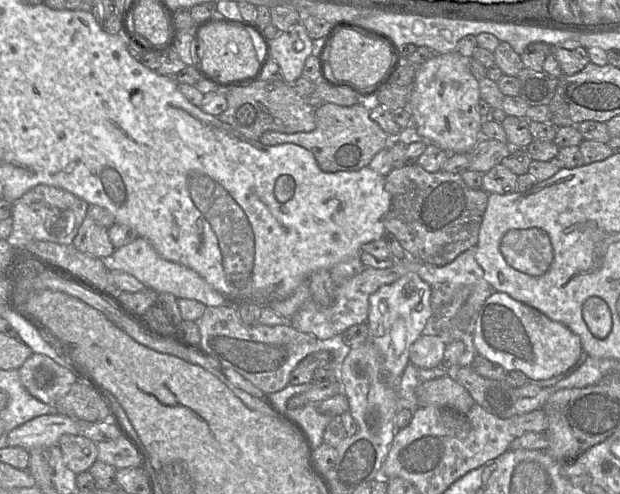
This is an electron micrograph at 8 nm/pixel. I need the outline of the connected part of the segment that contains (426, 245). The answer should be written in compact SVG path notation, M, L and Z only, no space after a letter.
M418 163L405 164L390 171L385 188L390 195L385 232L397 238L408 256L444 266L476 246L489 193L468 187L460 173L443 170L431 173Z

